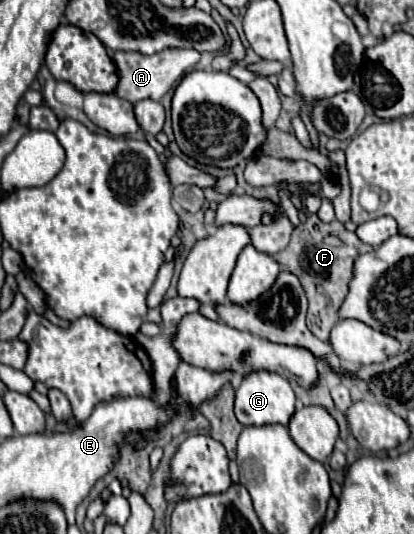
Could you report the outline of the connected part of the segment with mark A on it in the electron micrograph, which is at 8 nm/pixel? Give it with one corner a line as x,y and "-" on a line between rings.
167,48
154,55
142,55
134,51
114,51
112,63
116,65
118,73
118,85
114,89
114,95
130,103
138,103
142,99
160,101
176,81
180,81
188,71
194,69
200,58
201,54
195,49

